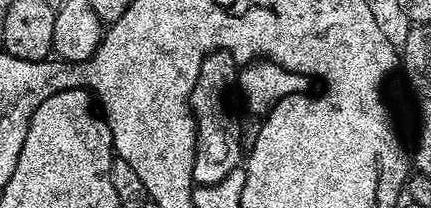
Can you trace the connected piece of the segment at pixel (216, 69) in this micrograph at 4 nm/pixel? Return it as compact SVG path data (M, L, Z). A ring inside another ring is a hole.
M227 50L211 51L202 59L201 70L197 81L194 82L193 93L190 94L191 112L195 118L196 132L192 180L198 185L217 184L223 179L219 171L223 171L224 175L232 171L229 167L207 167L207 163L215 163L215 159L223 159L223 163L235 163L235 159L238 159L242 126L237 119L236 121L231 119L228 111L221 105L225 91L236 84L238 72L239 64ZM219 131L223 131L223 155L215 155L215 147L219 147L215 139L219 139ZM231 139L235 139L235 143L231 143ZM203 147L211 147L211 155L203 155ZM207 171L211 171L211 175L207 175Z

